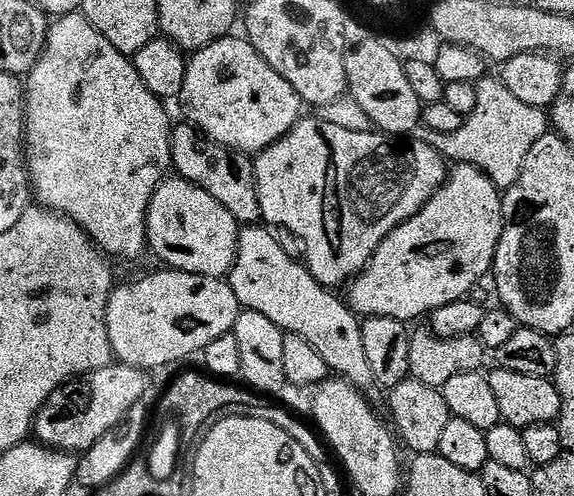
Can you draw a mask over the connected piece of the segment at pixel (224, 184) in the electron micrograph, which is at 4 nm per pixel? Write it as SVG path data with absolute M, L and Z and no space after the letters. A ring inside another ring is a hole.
M183 124L171 129L170 161L177 177L196 184L196 188L204 188L208 196L213 196L228 208L228 212L232 212L239 224L254 224L262 218L251 155L219 146L217 142L209 141L198 127Z

